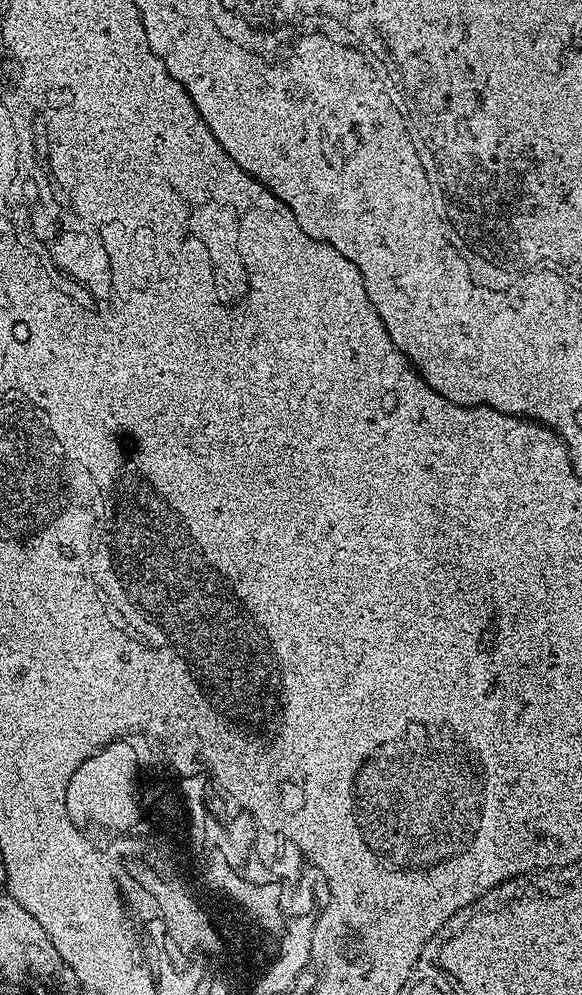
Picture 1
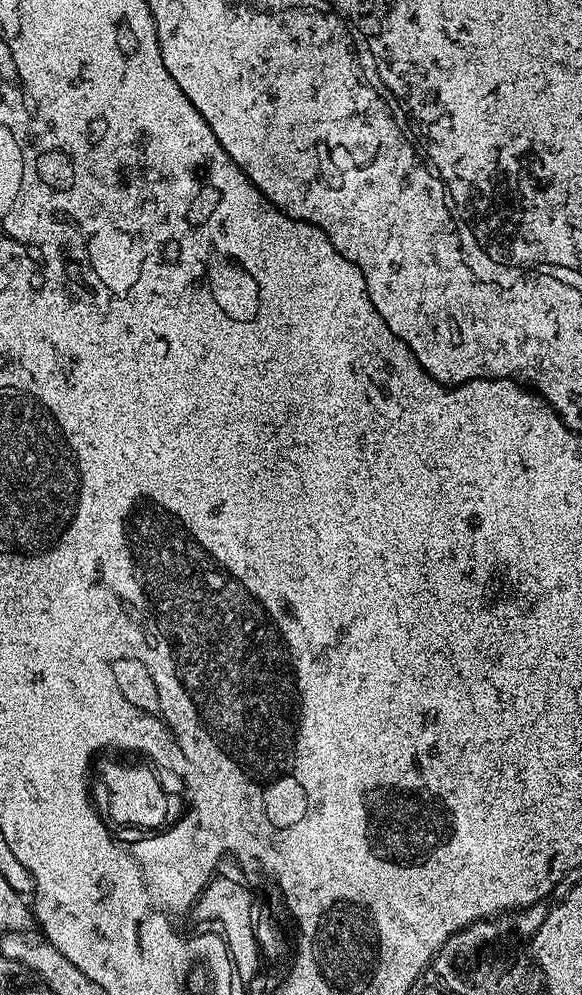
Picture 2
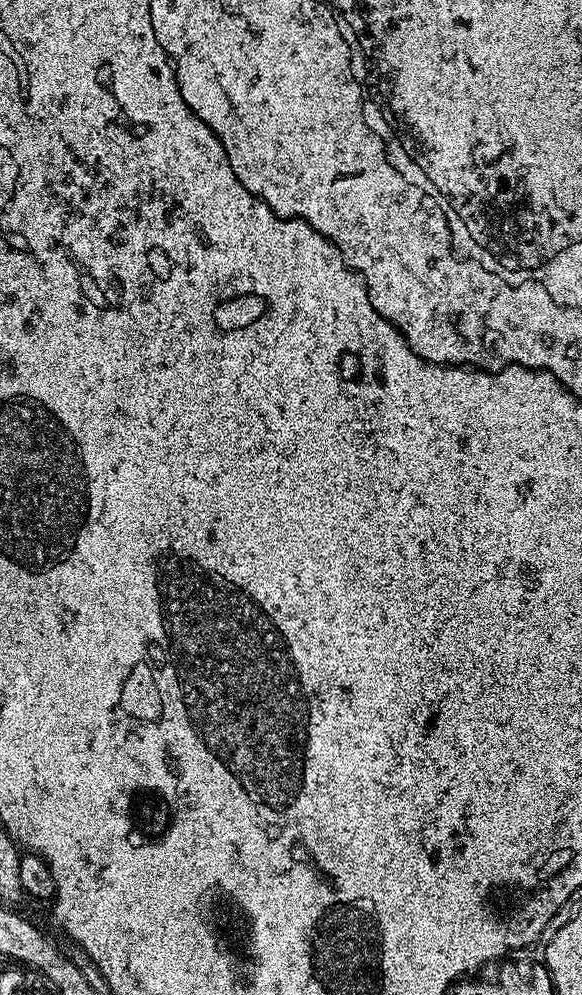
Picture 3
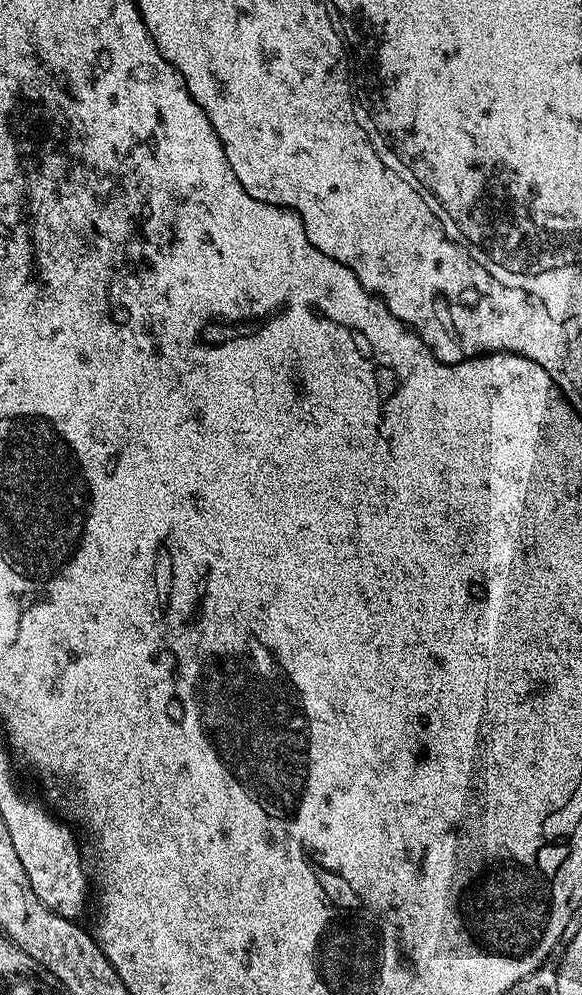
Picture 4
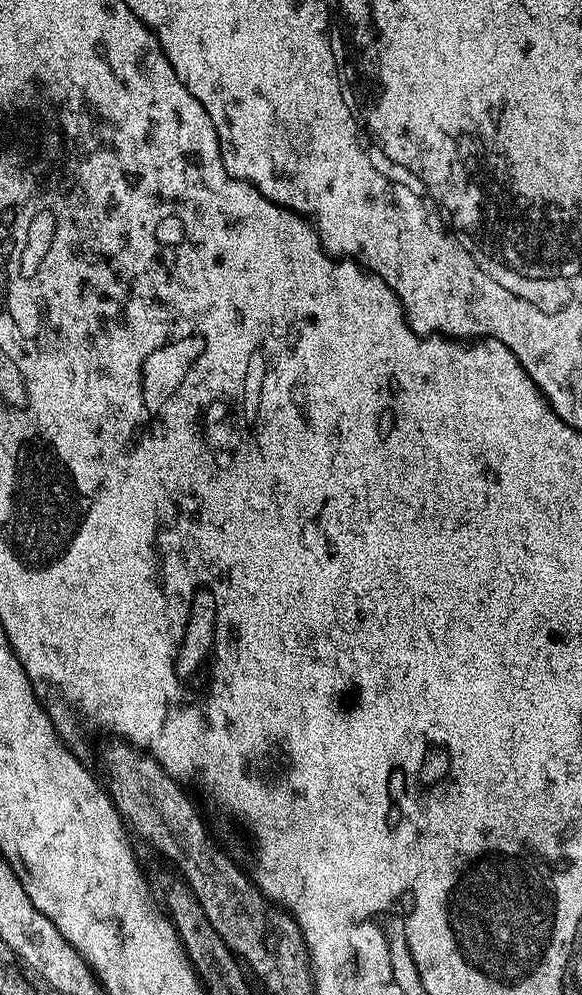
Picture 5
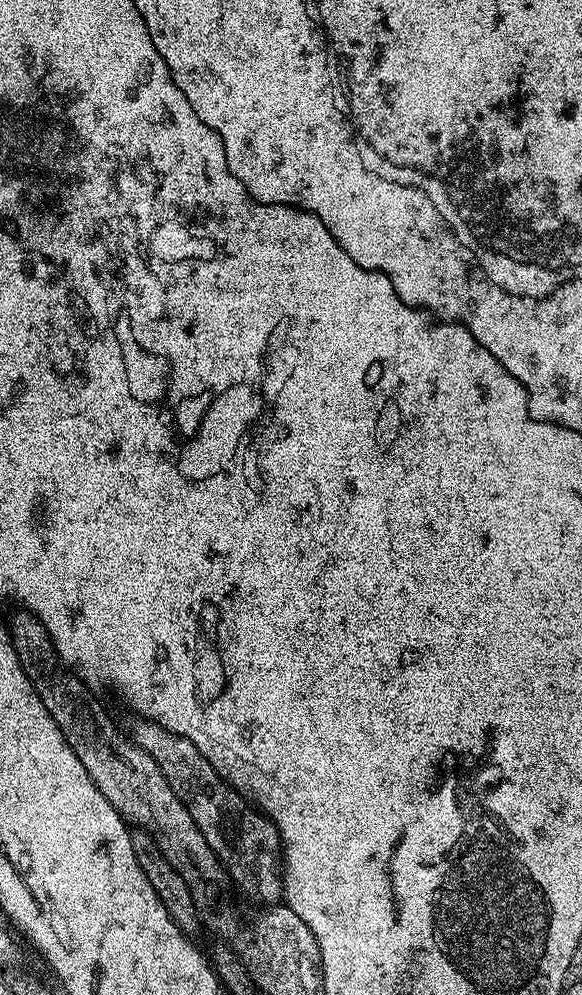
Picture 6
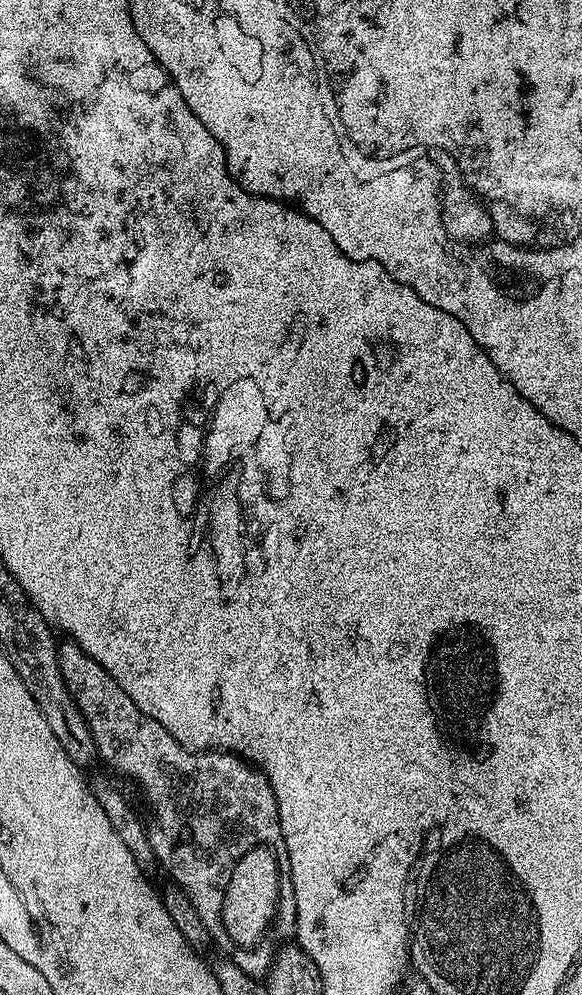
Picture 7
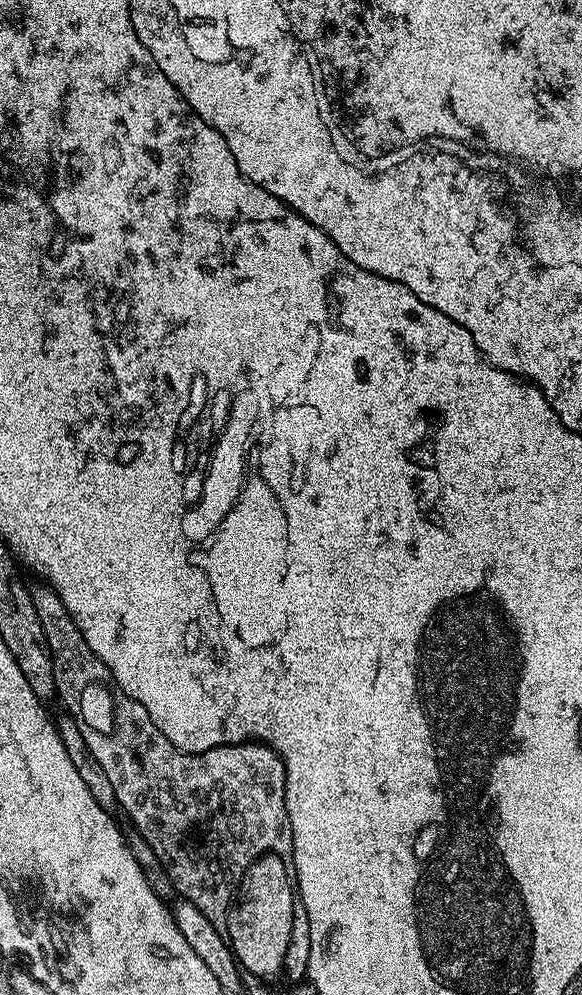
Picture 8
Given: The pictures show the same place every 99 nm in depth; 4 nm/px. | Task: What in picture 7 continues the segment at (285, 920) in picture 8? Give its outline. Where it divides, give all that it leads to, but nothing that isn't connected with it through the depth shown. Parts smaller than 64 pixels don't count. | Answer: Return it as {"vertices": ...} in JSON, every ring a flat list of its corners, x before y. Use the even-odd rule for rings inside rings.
{"vertices":[[261,846,250,849,246,855,239,860,230,874,230,882,224,891,222,902,222,922,224,923,225,937,233,940,240,948,252,948,268,932,272,919,276,916,276,907,280,904,280,876,282,880,282,864,276,861,276,856,271,847]]}

